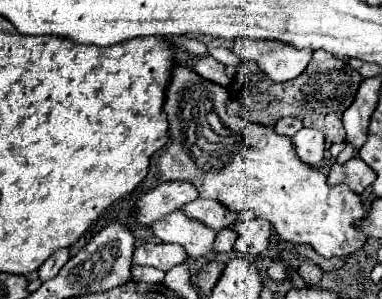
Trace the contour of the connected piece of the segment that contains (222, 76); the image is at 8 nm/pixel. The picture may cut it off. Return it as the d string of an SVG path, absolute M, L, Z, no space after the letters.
M211 56L203 58L195 66L195 72L199 76L203 76L205 80L209 80L209 82L219 82L223 88L229 88L229 84L231 84L231 76L225 74L225 66L221 62L217 62L215 58L211 58Z

